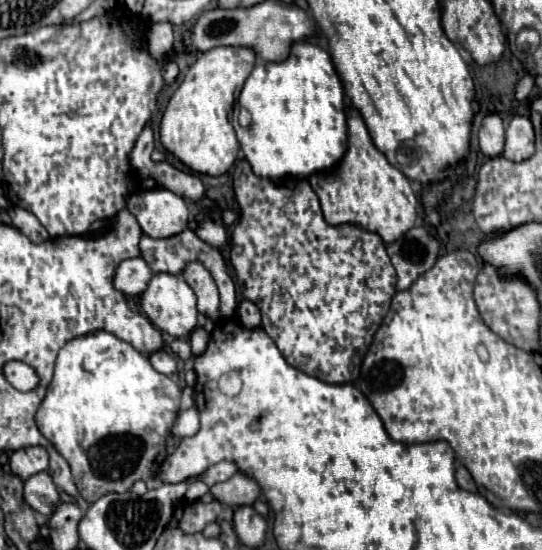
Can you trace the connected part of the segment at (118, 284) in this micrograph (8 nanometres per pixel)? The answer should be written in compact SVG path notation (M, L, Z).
M142 257L126 259L118 265L114 275L114 287L126 295L142 295L144 287L148 287L148 279L152 279L152 269L144 263Z

